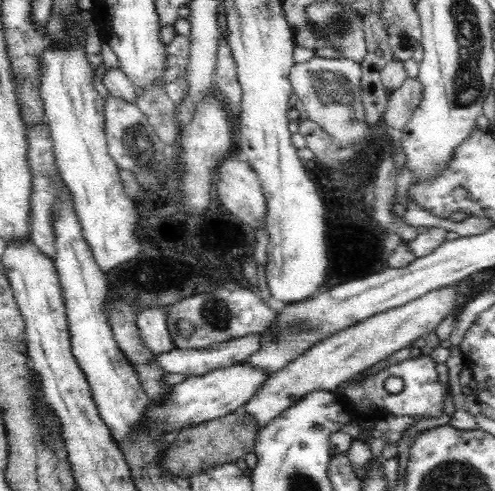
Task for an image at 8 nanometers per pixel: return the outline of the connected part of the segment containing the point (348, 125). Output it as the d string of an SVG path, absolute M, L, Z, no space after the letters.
M312 57L306 63L295 64L289 80L293 92L298 95L308 113L308 119L324 129L338 144L342 158L354 159L356 151L369 141L369 129L365 121L362 103L361 66L350 59L324 59Z

